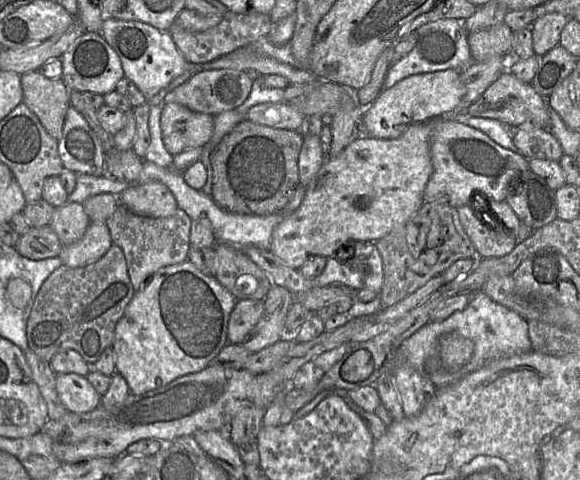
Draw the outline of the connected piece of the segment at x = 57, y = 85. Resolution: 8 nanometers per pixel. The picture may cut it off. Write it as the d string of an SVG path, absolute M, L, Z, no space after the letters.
M39 71L21 75L24 103L40 120L46 131L59 140L67 110L70 107L69 88L62 79L50 79Z

